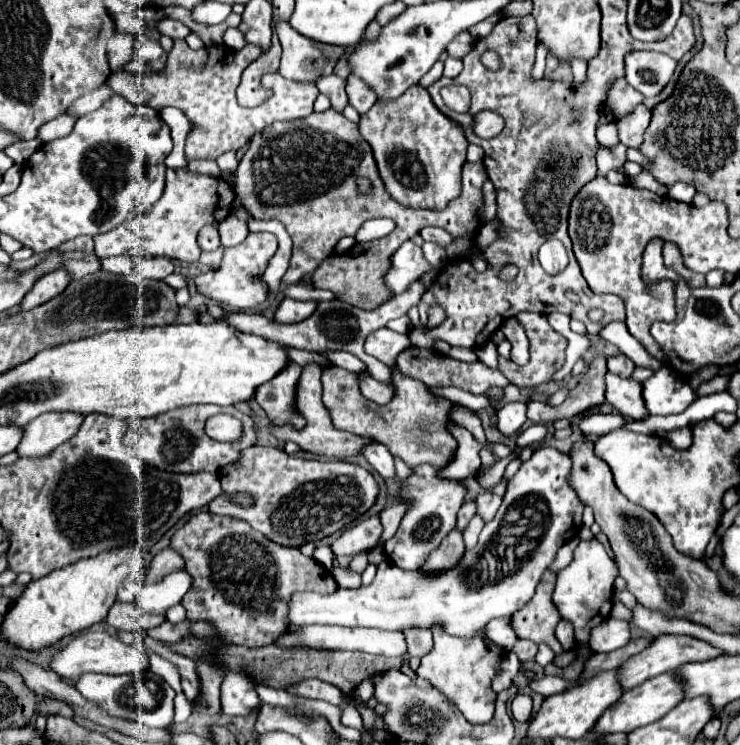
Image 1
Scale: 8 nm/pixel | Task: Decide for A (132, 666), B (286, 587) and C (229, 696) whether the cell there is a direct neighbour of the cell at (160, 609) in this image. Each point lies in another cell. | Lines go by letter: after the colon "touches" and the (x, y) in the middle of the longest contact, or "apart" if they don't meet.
A: apart
B: touches (191, 584)
C: apart

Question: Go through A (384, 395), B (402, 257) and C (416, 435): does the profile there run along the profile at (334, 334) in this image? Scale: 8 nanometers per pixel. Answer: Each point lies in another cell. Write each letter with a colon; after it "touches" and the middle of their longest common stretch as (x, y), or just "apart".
A: touches (379, 380)
B: touches (406, 287)
C: touches (391, 377)

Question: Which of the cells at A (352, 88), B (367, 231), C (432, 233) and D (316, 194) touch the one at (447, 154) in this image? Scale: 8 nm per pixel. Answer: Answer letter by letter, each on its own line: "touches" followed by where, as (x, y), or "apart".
A: touches (369, 108)
B: apart
C: apart
D: touches (391, 194)

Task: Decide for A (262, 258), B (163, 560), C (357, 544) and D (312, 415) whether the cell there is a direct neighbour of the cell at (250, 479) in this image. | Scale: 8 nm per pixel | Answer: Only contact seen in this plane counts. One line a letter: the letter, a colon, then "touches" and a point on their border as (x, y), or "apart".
A: apart
B: apart
C: touches (353, 524)
D: touches (336, 458)

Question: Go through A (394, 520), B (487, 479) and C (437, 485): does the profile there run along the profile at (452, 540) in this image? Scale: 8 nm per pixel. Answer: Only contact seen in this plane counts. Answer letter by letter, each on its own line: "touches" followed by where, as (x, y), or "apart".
A: apart
B: apart
C: touches (437, 548)

